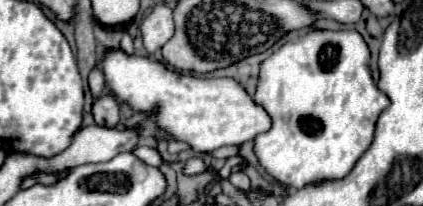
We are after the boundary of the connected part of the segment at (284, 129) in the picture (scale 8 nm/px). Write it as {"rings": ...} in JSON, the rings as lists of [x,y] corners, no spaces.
{"rings":[[[313,30],[297,42],[287,42],[271,54],[259,72],[255,102],[261,104],[273,120],[269,132],[255,138],[255,154],[261,166],[285,186],[295,190],[321,184],[325,180],[345,178],[355,162],[373,142],[373,130],[379,114],[389,106],[389,98],[375,86],[369,72],[369,48],[355,30]]]}

